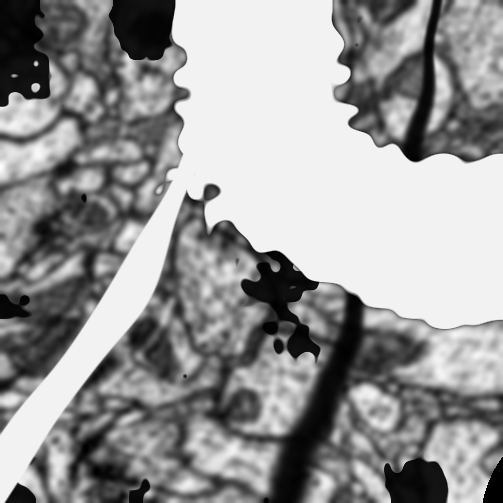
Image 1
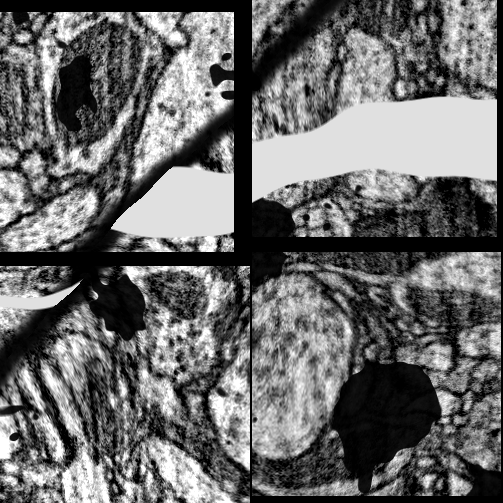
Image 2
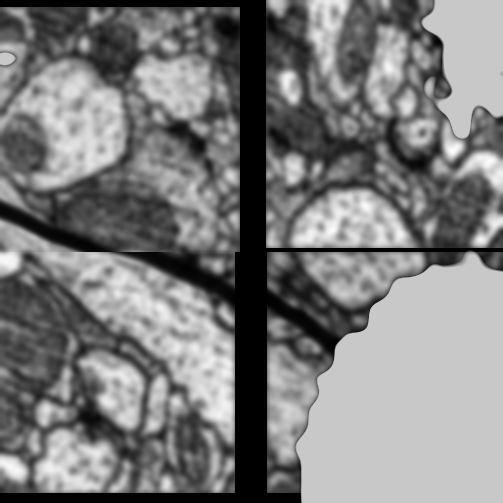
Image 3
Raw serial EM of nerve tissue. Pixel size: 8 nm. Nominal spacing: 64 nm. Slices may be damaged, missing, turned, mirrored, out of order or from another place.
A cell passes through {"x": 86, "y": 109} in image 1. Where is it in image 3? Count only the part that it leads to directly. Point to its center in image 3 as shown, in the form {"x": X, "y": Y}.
{"x": 48, "y": 415}

